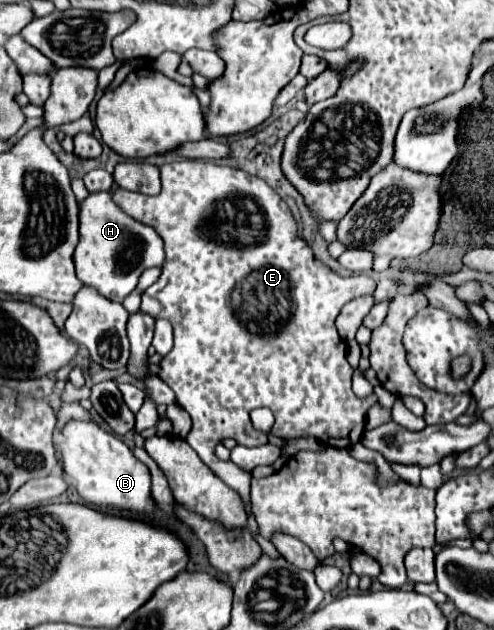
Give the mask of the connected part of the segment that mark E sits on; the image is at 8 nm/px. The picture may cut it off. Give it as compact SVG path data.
M178 160L178 162L166 162L160 166L160 178L162 178L162 192L158 196L144 196L144 194L134 194L128 190L118 188L114 192L116 204L130 214L132 218L150 224L156 228L156 232L160 234L160 238L164 240L164 250L166 250L166 262L162 266L162 274L160 278L142 292L142 306L140 310L150 314L152 318L166 318L172 326L174 326L174 348L172 352L168 352L162 362L160 362L160 378L174 390L176 394L176 402L190 414L192 418L192 430L186 436L186 442L198 452L198 456L212 471L227 484L232 490L236 490L240 494L240 498L244 500L244 504L250 502L250 474L246 474L246 470L240 470L234 462L230 460L220 460L218 456L212 457L214 446L218 442L222 442L224 438L234 438L238 444L244 446L262 446L266 444L268 434L260 432L252 426L250 420L250 412L254 408L266 406L272 410L276 422L272 428L274 436L280 438L304 438L304 436L314 436L316 440L320 440L326 446L336 446L336 448L350 448L356 442L360 442L362 432L364 432L364 420L366 420L366 412L378 402L376 394L372 393L368 398L356 398L356 394L352 392L350 380L352 380L352 366L346 360L346 342L338 336L336 328L334 328L334 320L340 312L340 308L350 302L356 296L364 296L366 294L366 274L354 274L348 278L342 278L338 274L334 274L326 264L316 262L316 258L312 256L310 246L298 236L298 224L292 218L286 202L274 194L274 190L262 182L262 178L252 176L244 170L226 166L226 164L216 164L210 160Z

